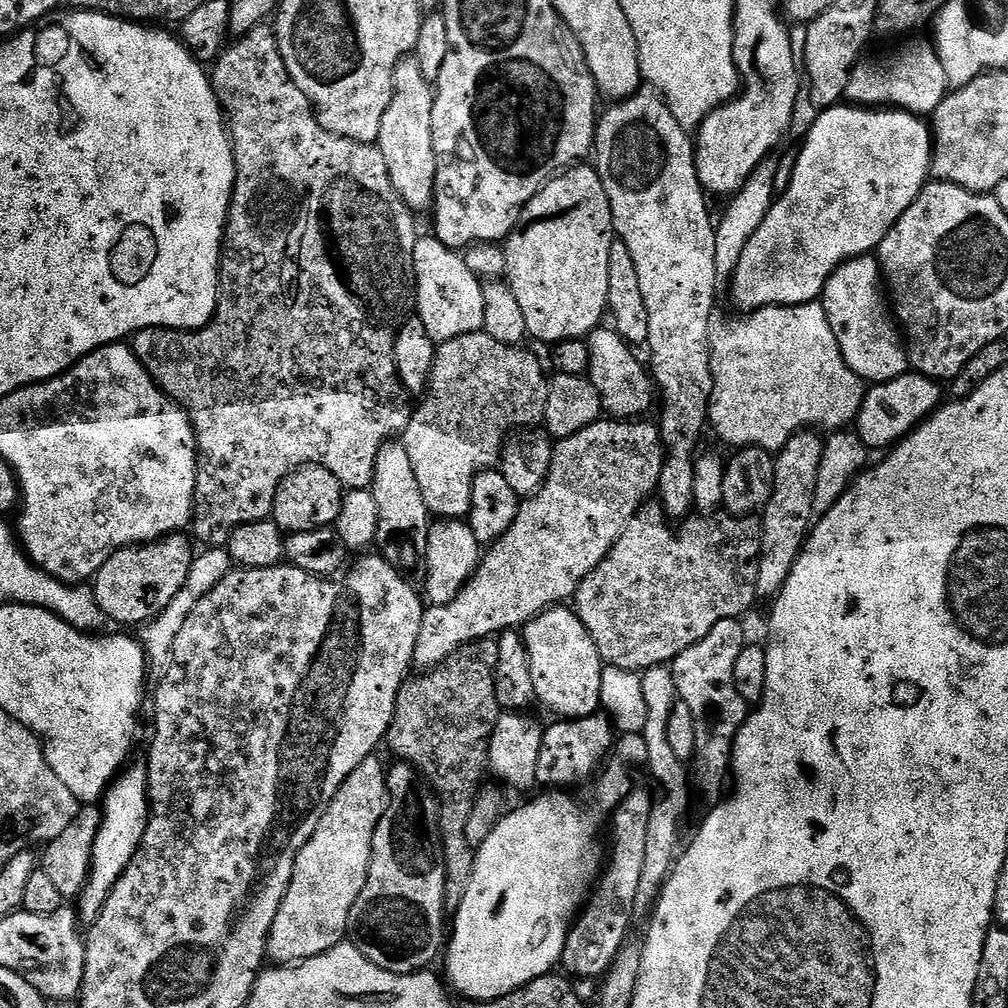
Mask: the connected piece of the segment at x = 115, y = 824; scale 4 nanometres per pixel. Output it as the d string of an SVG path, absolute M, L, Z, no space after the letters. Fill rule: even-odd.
M143 763L134 764L121 771L102 797L102 815L98 838L94 842L92 851L92 868L88 871L86 886L80 891L78 897L79 919L88 926L98 918L110 890L114 888L114 882L118 882L118 878L123 874L130 858L136 853L148 825L150 815L148 770Z

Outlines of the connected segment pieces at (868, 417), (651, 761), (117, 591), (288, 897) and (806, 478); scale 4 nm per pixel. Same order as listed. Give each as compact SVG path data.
M905 374L885 384L871 385L865 391L860 415L854 421L860 441L869 450L887 449L904 439L913 428L920 427L937 408L941 407L941 385L928 376Z
M671 667L648 668L640 676L640 682L642 699L646 702L646 724L642 739L644 764L648 767L648 780L652 783L652 805L648 808L648 821L645 819L642 824L646 830L646 856L642 861L642 876L638 878L635 907L647 909L660 895L660 889L664 887L678 856L675 844L680 836L680 815L688 808L690 776L685 761L678 759L674 750L670 750L668 719L672 716L673 705L678 702Z
M173 534L164 536L160 540L153 540L150 544L142 544L130 548L124 548L121 552L116 552L106 561L95 574L94 591L97 605L104 618L113 620L116 624L137 624L143 626L155 620L174 602L174 594L182 590L186 578L192 569L194 551L192 552L193 541L184 534Z
M379 755L367 756L342 782L338 794L328 804L328 809L322 814L314 834L302 846L298 858L294 862L294 870L290 878L290 886L278 906L278 914L272 923L268 935L267 959L276 966L295 966L304 960L314 958L334 946L338 946L345 939L350 918L350 906L362 892L366 884L366 874L370 868L370 854L372 853L372 839L374 830L384 813L388 801L388 778L386 764L379 760Z
M812 430L798 432L790 438L790 442L786 442L784 448L775 453L776 473L772 482L772 493L759 517L760 561L756 579L757 597L779 596L794 562L804 550L804 541L814 520L812 499L824 449L824 440L816 436L819 435Z

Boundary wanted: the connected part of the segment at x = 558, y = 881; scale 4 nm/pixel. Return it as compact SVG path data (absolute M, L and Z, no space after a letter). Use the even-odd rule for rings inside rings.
M609 759L603 765L602 771L595 777L592 788L592 808L587 808L564 790L548 790L537 800L532 800L529 804L524 804L521 808L513 807L507 816L502 818L502 822L498 822L498 826L494 826L494 830L490 834L490 838L486 838L486 842L482 842L480 847L475 849L474 870L470 882L466 886L466 894L462 898L462 902L454 909L456 921L451 921L450 935L446 940L446 951L443 953L444 972L448 975L446 984L449 989L451 987L460 996L465 996L468 1000L479 1002L482 1000L497 1000L506 994L510 994L514 990L524 988L532 980L536 980L539 976L547 976L560 963L560 955L566 946L566 938L569 930L572 929L574 921L577 919L578 913L583 909L590 893L593 891L594 885L597 883L598 877L602 872L602 856L600 860L600 816L596 812L615 813L621 807L620 804L624 800L624 795L628 792L628 768L620 760Z

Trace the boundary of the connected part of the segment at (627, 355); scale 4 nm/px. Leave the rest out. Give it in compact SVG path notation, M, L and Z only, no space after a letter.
M601 326L586 338L589 362L587 379L600 395L600 407L612 418L640 418L643 412L654 408L654 384L649 373L636 361L631 347L608 326Z

